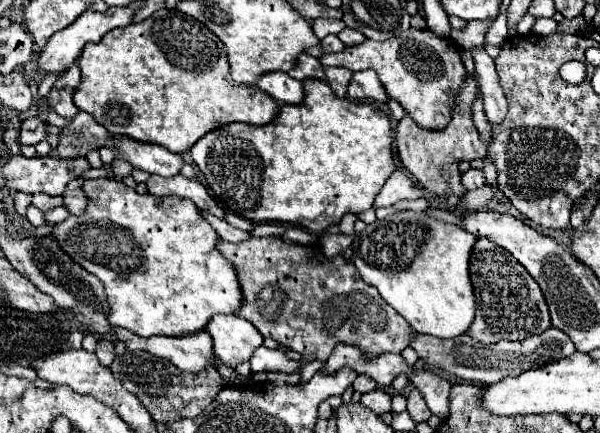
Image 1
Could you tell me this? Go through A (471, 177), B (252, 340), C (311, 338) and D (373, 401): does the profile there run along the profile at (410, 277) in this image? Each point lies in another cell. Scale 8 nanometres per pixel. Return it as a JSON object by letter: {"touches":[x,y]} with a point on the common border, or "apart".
{"A":"apart","B":"apart","C":{"touches":[382,297]},"D":"apart"}

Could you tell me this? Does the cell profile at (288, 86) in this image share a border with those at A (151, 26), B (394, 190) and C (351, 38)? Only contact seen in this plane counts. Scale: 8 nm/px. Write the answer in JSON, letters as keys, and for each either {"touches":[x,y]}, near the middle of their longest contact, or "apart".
{"A":{"touches":[267,93]},"B":"apart","C":"apart"}

